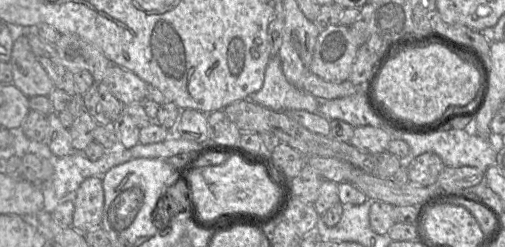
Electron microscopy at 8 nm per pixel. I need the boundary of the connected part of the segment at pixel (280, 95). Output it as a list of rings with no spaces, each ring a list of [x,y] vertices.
[[[279,55],[272,56],[265,69],[263,86],[250,94],[252,102],[274,111],[305,110],[319,112],[320,100],[289,83],[282,72]]]

